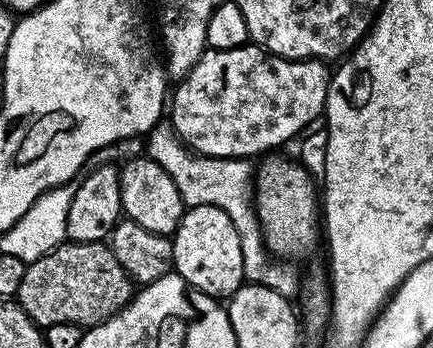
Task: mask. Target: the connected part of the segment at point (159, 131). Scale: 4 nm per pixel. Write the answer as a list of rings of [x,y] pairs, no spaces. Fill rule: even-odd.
[[[166,121],[156,124],[147,134],[145,143],[145,154],[174,179],[187,208],[209,205],[230,215],[230,223],[234,223],[234,231],[238,231],[238,239],[242,243],[245,282],[270,287],[270,291],[278,291],[278,295],[295,298],[302,285],[302,277],[296,274],[297,266],[284,259],[274,259],[273,254],[268,252],[268,246],[264,244],[264,232],[260,229],[260,220],[256,218],[254,204],[253,164],[245,158],[194,154]]]

